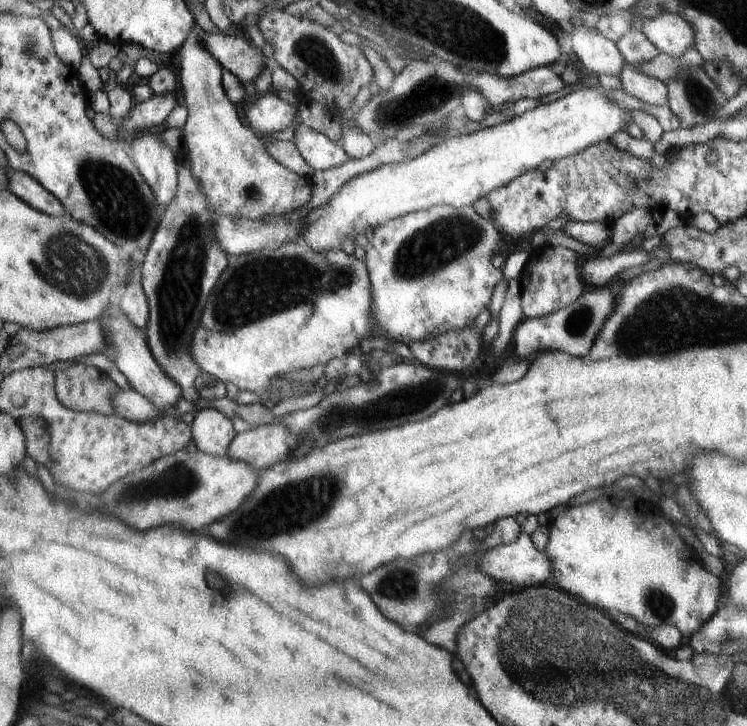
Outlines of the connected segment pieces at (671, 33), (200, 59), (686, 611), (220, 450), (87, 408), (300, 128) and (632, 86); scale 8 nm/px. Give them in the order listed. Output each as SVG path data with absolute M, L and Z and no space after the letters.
M664 13L639 22L641 31L656 48L672 58L682 58L695 42L692 27L678 15Z
M195 20L195 28L181 46L180 84L186 101L187 119L181 128L182 140L178 156L180 160L189 163L190 172L205 196L205 203L209 204L210 210L216 215L232 215L252 220L286 215L304 208L312 198L310 181L278 164L267 153L260 137L250 127L240 123L236 112L238 105L226 96L221 83L224 68L201 43L201 32Z
M598 497L580 506L567 507L548 527L549 541L543 552L551 564L551 584L588 605L628 614L648 628L675 626L685 639L720 608L720 580L700 564L696 552L684 544L674 526L662 514L654 514L654 510L634 510L630 502Z
M203 408L193 413L191 426L193 443L198 450L212 456L227 456L236 431L232 421L215 408Z
M68 363L55 372L58 400L75 411L118 415L113 405L117 390L107 373L93 366Z
M302 122L295 128L293 145L315 171L342 166L349 159L342 147Z
M626 66L622 69L620 78L623 90L639 101L657 107L669 106L667 84L661 80Z

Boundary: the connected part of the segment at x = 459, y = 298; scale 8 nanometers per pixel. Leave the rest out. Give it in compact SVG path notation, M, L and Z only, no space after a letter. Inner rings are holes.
M436 205L429 207L428 210L408 213L394 220L384 223L374 230L372 234L372 240L368 243L365 249L365 263L369 274L371 284L371 305L369 312L371 313L371 330L375 331L375 334L383 333L386 337L391 337L396 342L401 342L407 346L411 342L418 342L422 339L430 338L431 335L443 335L448 331L459 331L468 327L474 319L484 312L486 307L489 306L490 299L494 286L505 278L501 269L497 269L492 265L492 256L494 254L503 251L502 244L508 242L505 234L494 224L489 218L485 219L481 215L478 215L472 208L472 205L454 208L450 205Z

